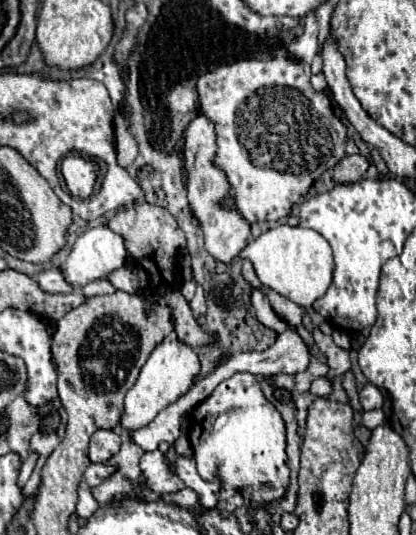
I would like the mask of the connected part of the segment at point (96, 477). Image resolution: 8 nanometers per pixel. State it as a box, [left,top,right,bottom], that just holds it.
[83,464,113,486]

